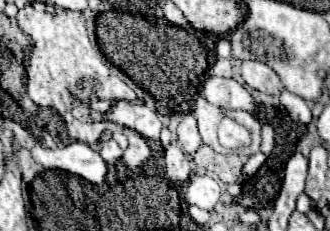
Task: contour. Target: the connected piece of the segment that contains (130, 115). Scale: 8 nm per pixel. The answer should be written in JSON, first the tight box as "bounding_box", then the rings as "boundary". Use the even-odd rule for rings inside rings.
{"bounding_box":[101,102,161,140],"boundary":[[[113,102],[109,112],[101,114],[103,120],[111,120],[115,124],[127,126],[137,130],[143,138],[159,140],[161,122],[153,110],[149,110],[145,104],[131,104],[131,102]]]}

